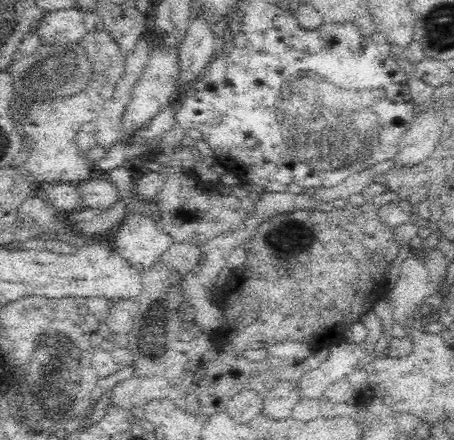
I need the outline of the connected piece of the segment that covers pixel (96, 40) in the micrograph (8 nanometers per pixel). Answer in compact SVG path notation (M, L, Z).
M105 30L87 31L81 41L93 70L102 72L106 76L107 81L100 95L104 101L109 101L115 85L123 74L125 56L121 54L119 44Z

